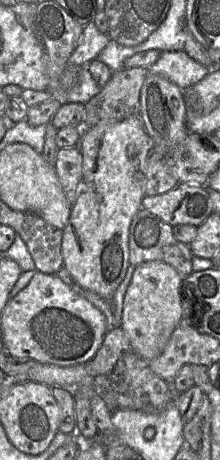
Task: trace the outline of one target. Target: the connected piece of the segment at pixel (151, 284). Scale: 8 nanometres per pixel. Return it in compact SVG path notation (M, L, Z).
M148 261L136 266L123 300L121 328L131 350L149 361L164 350L182 317L181 285L183 278L163 261Z

